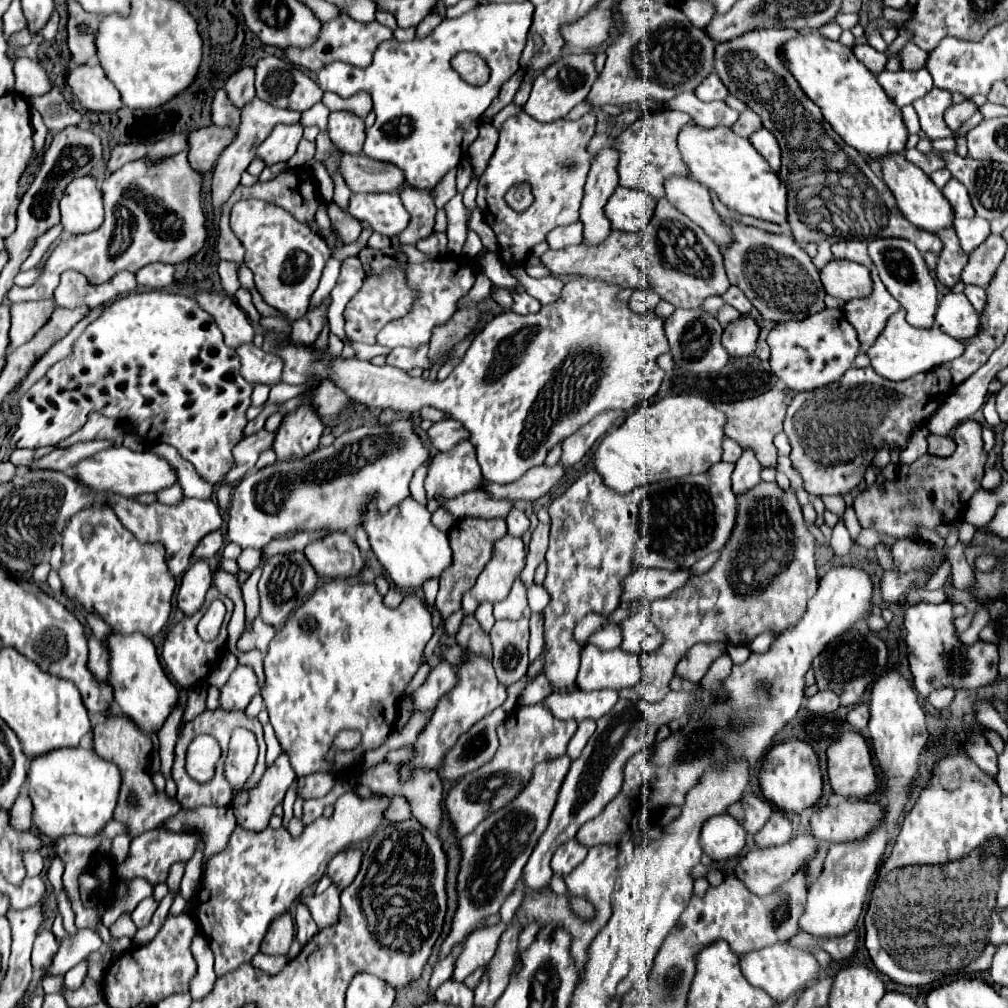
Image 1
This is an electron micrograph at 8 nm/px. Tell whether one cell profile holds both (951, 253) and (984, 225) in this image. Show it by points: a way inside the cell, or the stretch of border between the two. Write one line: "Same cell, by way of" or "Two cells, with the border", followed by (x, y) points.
Two cells, with the border (953, 226), (954, 230), (956, 231), (956, 234), (958, 235), (962, 250), (964, 250), (964, 252), (967, 255), (969, 255)

